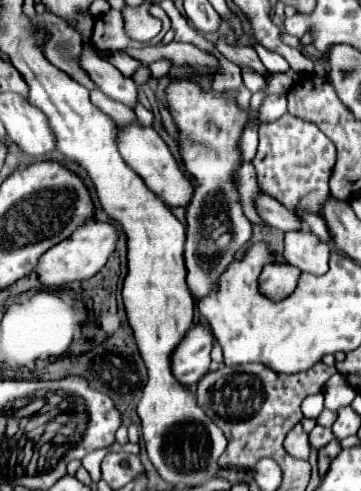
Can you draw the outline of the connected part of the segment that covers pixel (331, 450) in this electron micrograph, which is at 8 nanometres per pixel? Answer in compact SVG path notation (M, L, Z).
M334 438L330 444L326 444L324 448L320 448L320 454L318 454L320 474L326 474L326 470L328 470L328 466L330 466L332 458L334 458L334 456L338 456L338 454L340 454L340 450L342 450L342 446L340 446L340 440L338 440L338 438Z

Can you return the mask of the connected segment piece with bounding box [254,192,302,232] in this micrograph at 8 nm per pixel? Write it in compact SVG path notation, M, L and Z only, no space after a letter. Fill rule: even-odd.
M258 192L254 204L256 204L258 216L266 224L270 224L270 226L274 226L278 230L284 230L284 232L288 232L288 230L300 230L302 228L300 220L290 210L286 210L280 202L276 202L274 198L270 198L268 194Z

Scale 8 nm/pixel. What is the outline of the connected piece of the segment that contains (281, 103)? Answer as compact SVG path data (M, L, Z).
M274 94L274 96L264 98L264 102L260 106L260 122L280 118L286 112L286 106L288 106L286 94Z

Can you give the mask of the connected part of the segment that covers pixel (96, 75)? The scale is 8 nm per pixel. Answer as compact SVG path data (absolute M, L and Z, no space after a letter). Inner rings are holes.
M82 50L80 66L88 72L88 76L98 84L98 88L112 100L134 108L138 104L138 86L132 78L126 78L118 68L114 68L106 58L96 54L96 50Z

